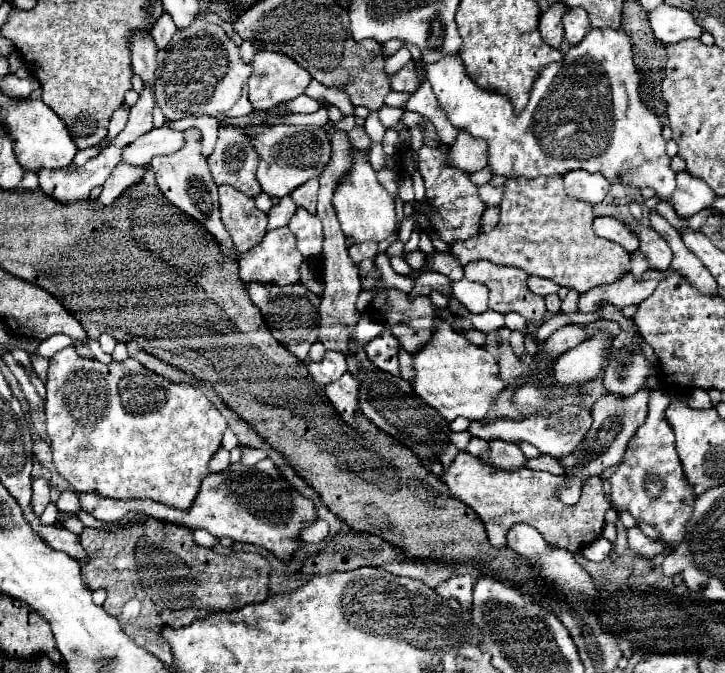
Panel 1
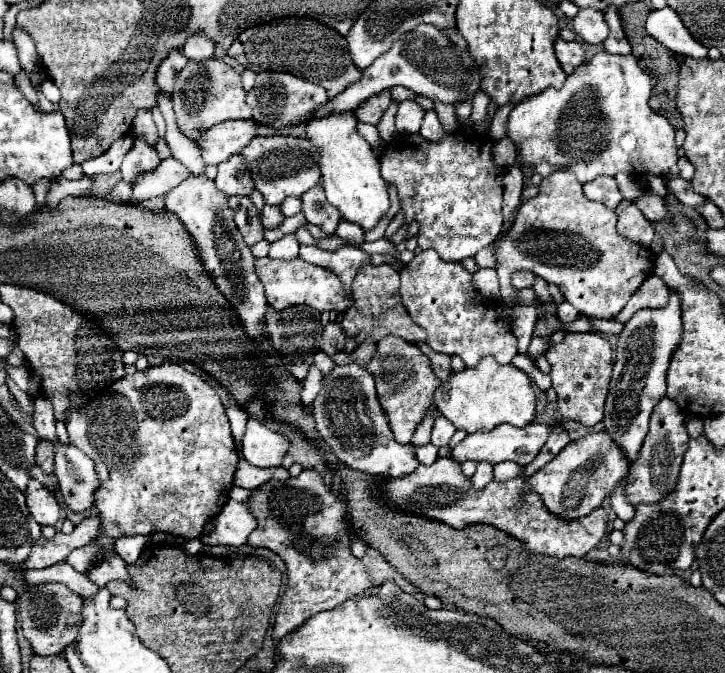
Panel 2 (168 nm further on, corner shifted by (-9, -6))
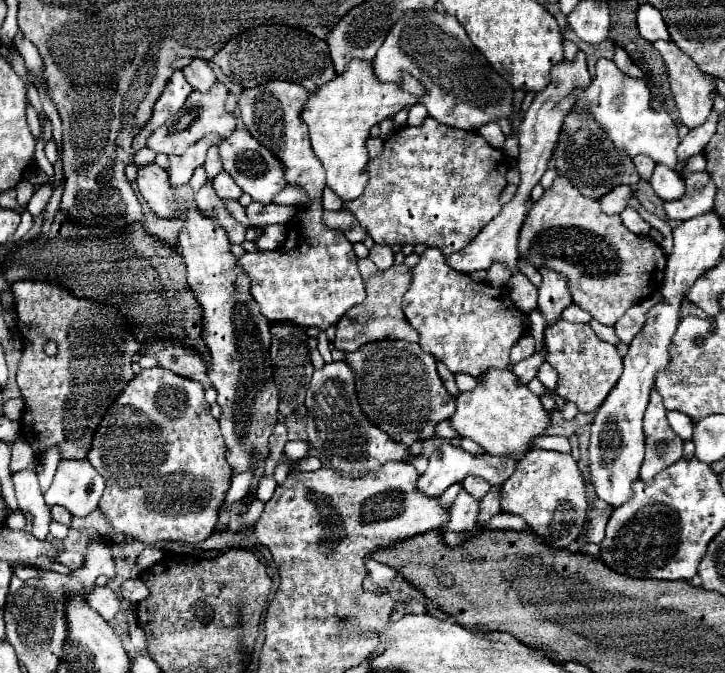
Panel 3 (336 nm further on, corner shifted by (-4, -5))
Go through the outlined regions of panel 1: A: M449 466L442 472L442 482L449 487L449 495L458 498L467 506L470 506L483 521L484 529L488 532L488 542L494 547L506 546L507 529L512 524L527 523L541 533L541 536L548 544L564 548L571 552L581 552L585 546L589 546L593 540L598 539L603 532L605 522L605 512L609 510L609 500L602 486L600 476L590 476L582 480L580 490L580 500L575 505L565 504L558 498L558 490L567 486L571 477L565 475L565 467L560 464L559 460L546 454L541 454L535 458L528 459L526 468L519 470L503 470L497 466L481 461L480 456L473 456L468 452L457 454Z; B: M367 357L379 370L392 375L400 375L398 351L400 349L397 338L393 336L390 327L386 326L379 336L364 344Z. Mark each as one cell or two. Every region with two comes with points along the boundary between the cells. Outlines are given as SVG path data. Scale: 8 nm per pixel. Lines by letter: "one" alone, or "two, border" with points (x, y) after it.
A: two, border (526, 467), (545, 471), (564, 475)
B: one

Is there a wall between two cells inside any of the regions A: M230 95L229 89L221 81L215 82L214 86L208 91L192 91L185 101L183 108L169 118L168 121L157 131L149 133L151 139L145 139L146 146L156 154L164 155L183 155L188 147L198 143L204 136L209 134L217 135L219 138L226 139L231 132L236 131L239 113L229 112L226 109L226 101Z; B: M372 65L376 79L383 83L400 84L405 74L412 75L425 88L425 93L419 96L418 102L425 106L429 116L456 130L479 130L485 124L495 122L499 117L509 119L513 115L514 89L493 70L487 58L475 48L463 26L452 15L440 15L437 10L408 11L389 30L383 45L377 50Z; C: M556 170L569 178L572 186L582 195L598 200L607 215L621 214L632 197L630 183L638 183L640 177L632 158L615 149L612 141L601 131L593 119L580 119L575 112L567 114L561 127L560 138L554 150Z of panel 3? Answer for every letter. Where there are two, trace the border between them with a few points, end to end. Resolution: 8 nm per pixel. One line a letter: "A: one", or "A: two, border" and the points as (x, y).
A: one
B: one
C: two, border (627, 186), (624, 183), (617, 185), (597, 199)

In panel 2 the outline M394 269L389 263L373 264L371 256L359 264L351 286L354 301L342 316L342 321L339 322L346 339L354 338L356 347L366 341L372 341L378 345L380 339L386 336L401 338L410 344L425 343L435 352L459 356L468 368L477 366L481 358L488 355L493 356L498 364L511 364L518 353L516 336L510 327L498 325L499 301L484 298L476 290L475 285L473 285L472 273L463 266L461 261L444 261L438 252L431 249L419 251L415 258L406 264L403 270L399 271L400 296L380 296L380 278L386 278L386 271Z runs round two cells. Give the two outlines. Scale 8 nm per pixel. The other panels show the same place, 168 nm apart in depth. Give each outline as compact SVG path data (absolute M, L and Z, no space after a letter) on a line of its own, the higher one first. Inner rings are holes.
M424 250L419 251L416 253L416 256L412 261L409 262L409 264L406 264L403 270L399 271L400 274L400 288L399 288L399 294L402 298L402 304L404 304L410 318L412 318L412 321L415 324L418 324L418 326L421 326L424 331L427 333L425 344L428 344L432 350L435 350L435 352L438 353L444 353L450 356L459 356L461 360L464 362L464 365L468 368L472 368L473 366L477 366L479 364L479 361L481 361L481 358L483 356L493 356L494 359L496 359L496 362L498 364L507 365L511 364L513 358L517 356L518 348L517 348L517 339L516 336L512 333L512 330L510 330L510 327L500 326L497 323L497 320L499 320L498 315L498 307L500 307L499 301L496 300L489 300L487 298L484 298L478 290L476 290L475 285L473 285L473 275L469 272L469 270L466 269L466 267L463 266L463 263L461 261L444 261L440 258L440 255L438 252L435 252L435 250Z
M371 256L365 258L357 268L356 277L351 286L354 301L339 322L346 339L354 338L356 347L366 341L372 341L378 345L380 339L386 336L398 337L417 345L426 341L426 331L412 321L400 296L380 296L380 278L386 278L386 271L394 269L389 263L373 264Z

